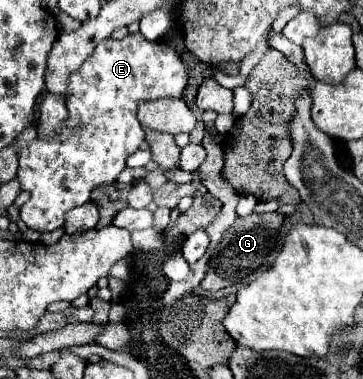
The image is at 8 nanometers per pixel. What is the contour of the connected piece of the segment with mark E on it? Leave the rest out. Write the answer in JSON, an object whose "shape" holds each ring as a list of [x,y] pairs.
{"shape":[[[140,33],[126,35],[120,41],[104,39],[96,45],[94,53],[84,61],[84,65],[70,75],[70,91],[68,91],[68,119],[60,133],[60,139],[40,139],[36,137],[28,147],[24,147],[18,157],[18,179],[24,191],[30,191],[30,201],[20,209],[22,221],[40,233],[54,231],[64,225],[64,215],[72,207],[78,207],[90,201],[90,193],[98,185],[114,183],[120,171],[126,167],[128,155],[132,155],[140,143],[144,141],[144,131],[136,117],[136,109],[140,101],[162,99],[162,97],[182,97],[188,81],[188,71],[180,55],[162,41],[146,41]]]}

